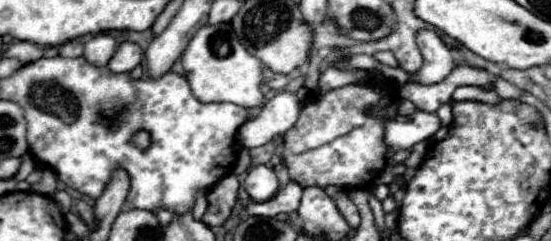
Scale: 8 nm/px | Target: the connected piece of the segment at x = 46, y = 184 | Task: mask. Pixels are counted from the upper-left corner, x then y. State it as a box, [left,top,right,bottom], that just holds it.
[31,169,57,197]

